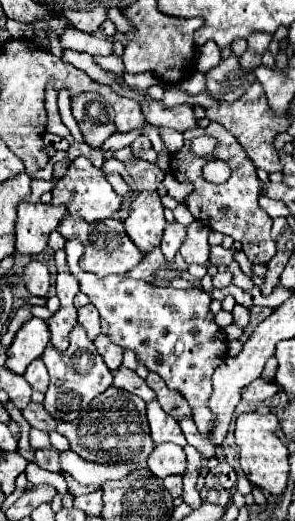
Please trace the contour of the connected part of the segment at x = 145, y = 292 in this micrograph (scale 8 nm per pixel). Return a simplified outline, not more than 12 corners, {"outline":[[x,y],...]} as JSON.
{"outline":[[71,273],[101,333],[193,409],[209,439],[211,375],[227,355],[205,291]]}

